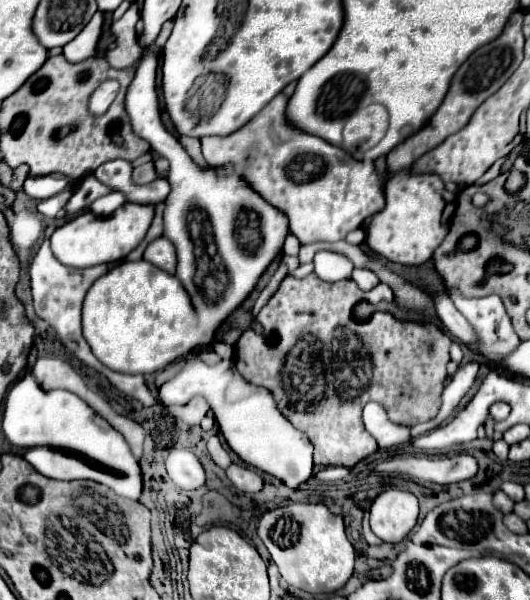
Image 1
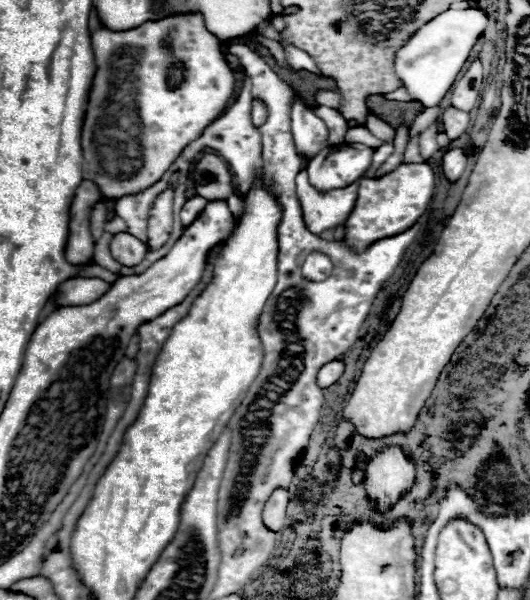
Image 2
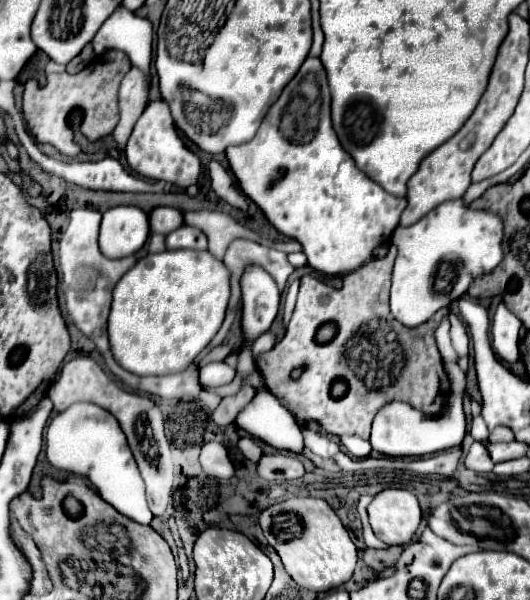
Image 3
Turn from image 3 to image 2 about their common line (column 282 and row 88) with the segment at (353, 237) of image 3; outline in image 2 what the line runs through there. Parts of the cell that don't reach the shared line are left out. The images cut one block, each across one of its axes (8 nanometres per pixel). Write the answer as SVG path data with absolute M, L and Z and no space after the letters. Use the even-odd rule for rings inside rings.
M200 12L194 14L174 14L168 18L162 18L158 22L146 22L138 28L126 30L126 32L110 32L106 28L98 28L92 36L92 50L94 50L94 62L96 62L96 72L94 72L94 80L92 80L92 88L88 94L88 108L86 108L86 118L84 118L84 126L82 126L82 138L80 138L80 146L82 146L82 154L84 154L84 164L82 164L82 178L84 180L92 180L102 198L104 200L118 200L126 194L138 194L144 192L146 188L150 188L152 184L156 184L162 174L174 164L174 160L182 154L182 150L196 138L200 138L204 134L204 130L224 112L232 92L234 92L234 72L230 68L230 64L226 62L224 54L222 54L222 42L210 34L206 30L204 24L204 16Z

